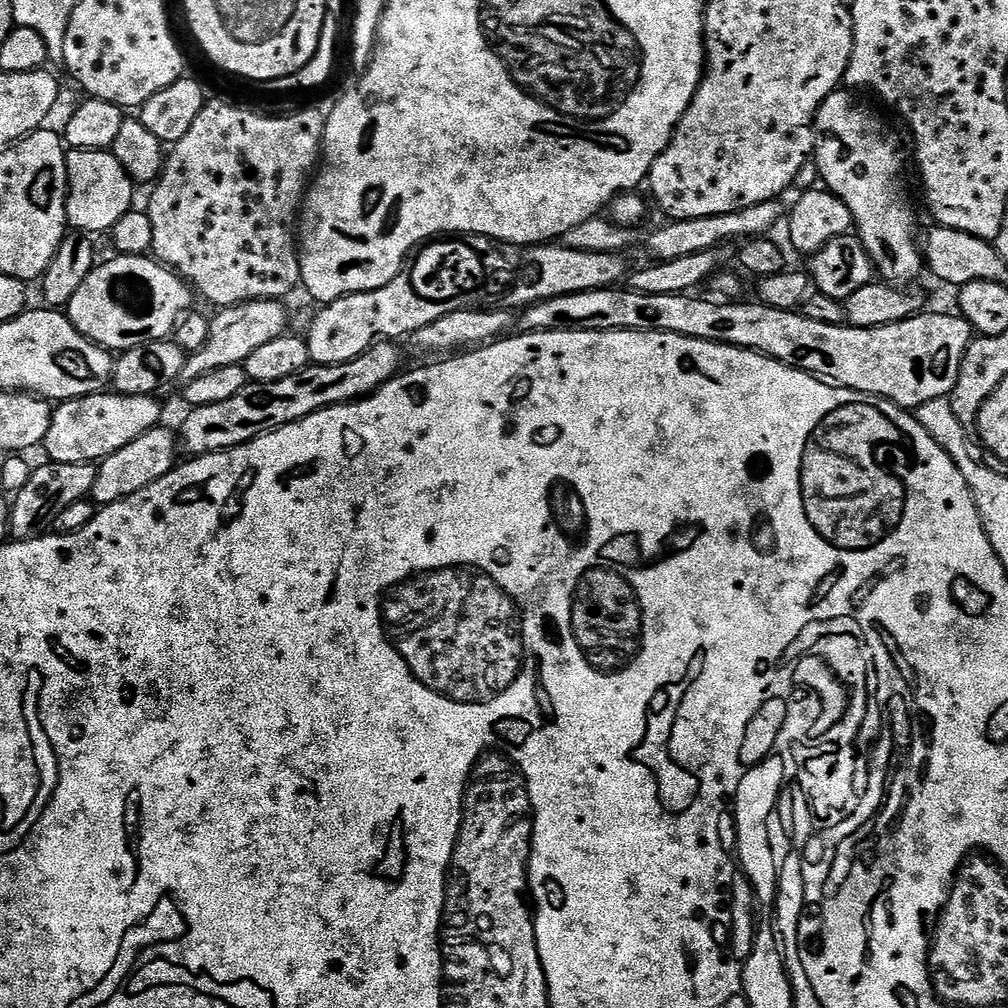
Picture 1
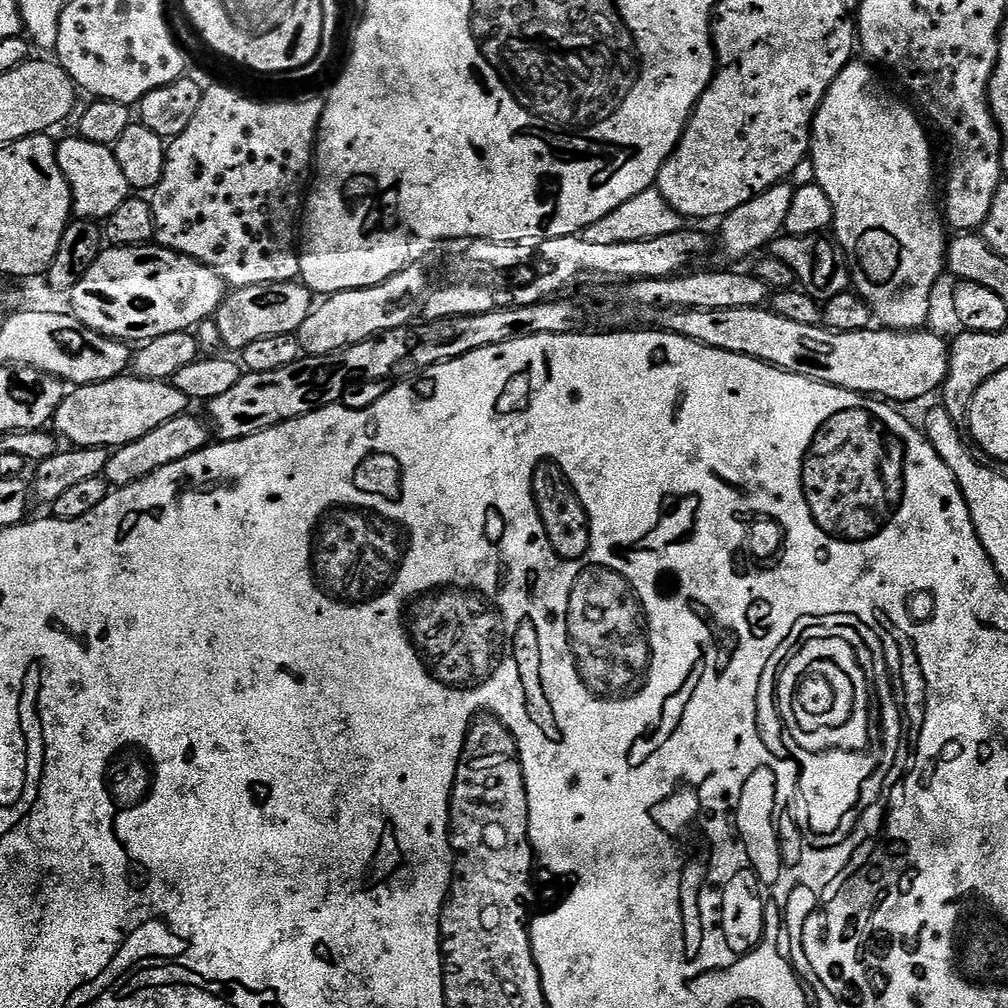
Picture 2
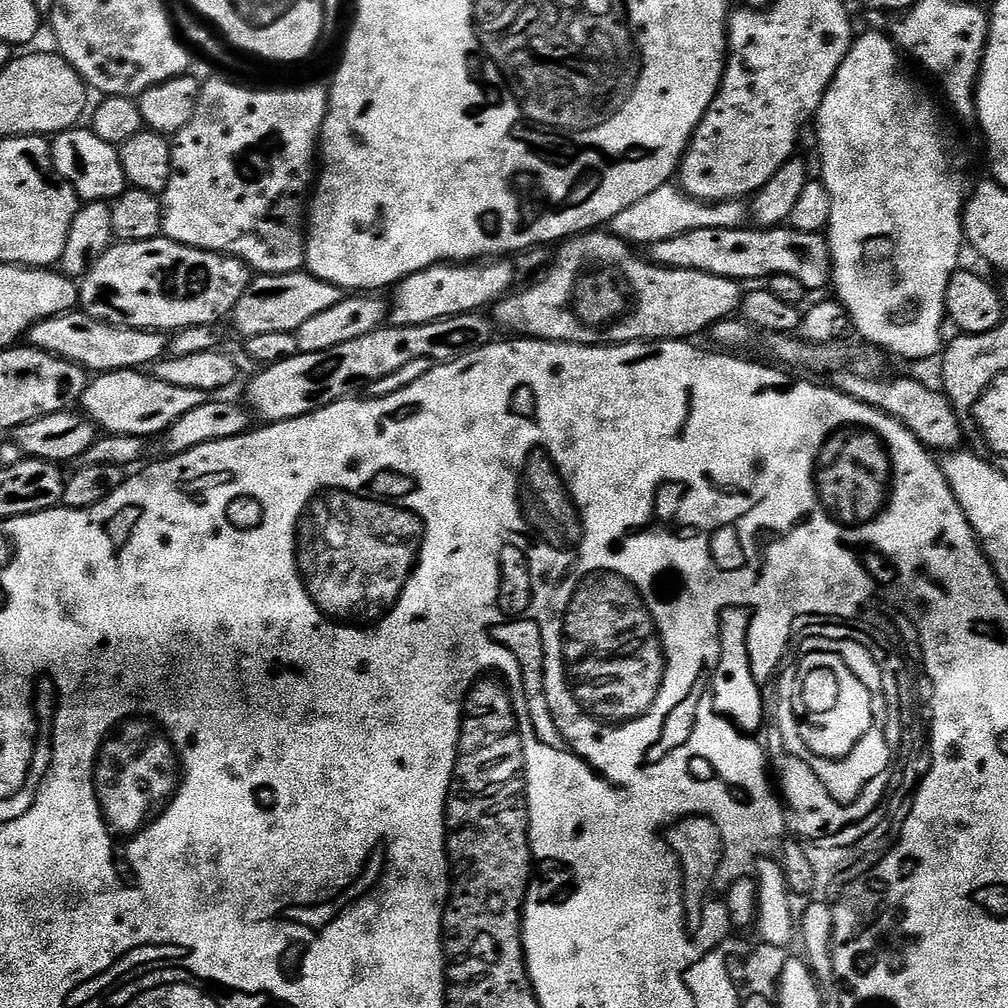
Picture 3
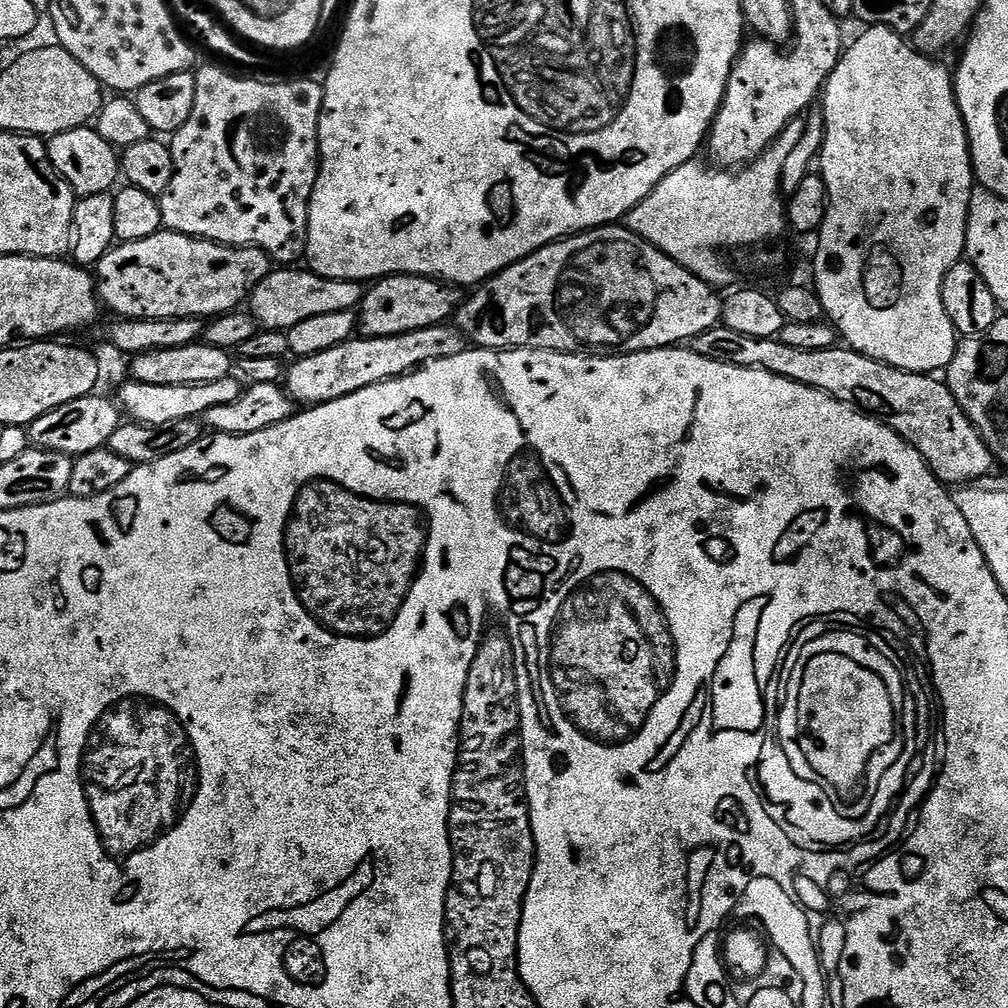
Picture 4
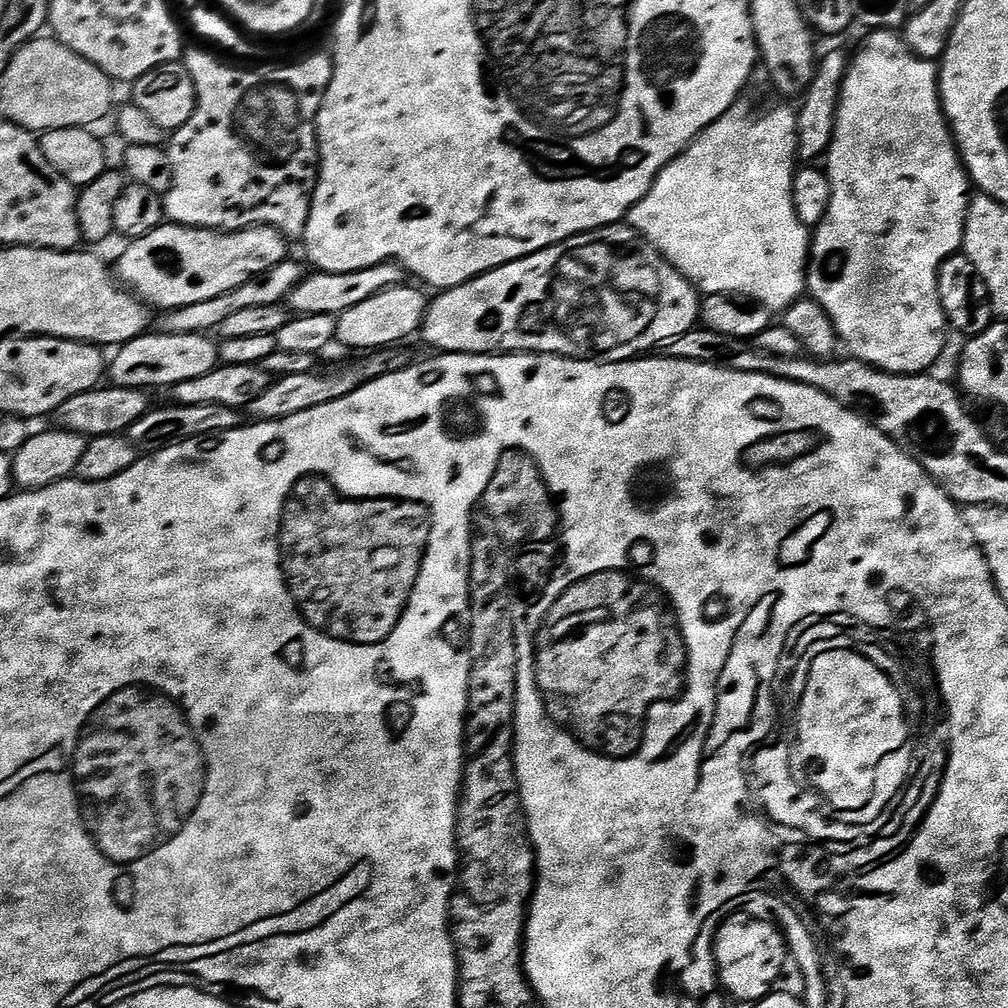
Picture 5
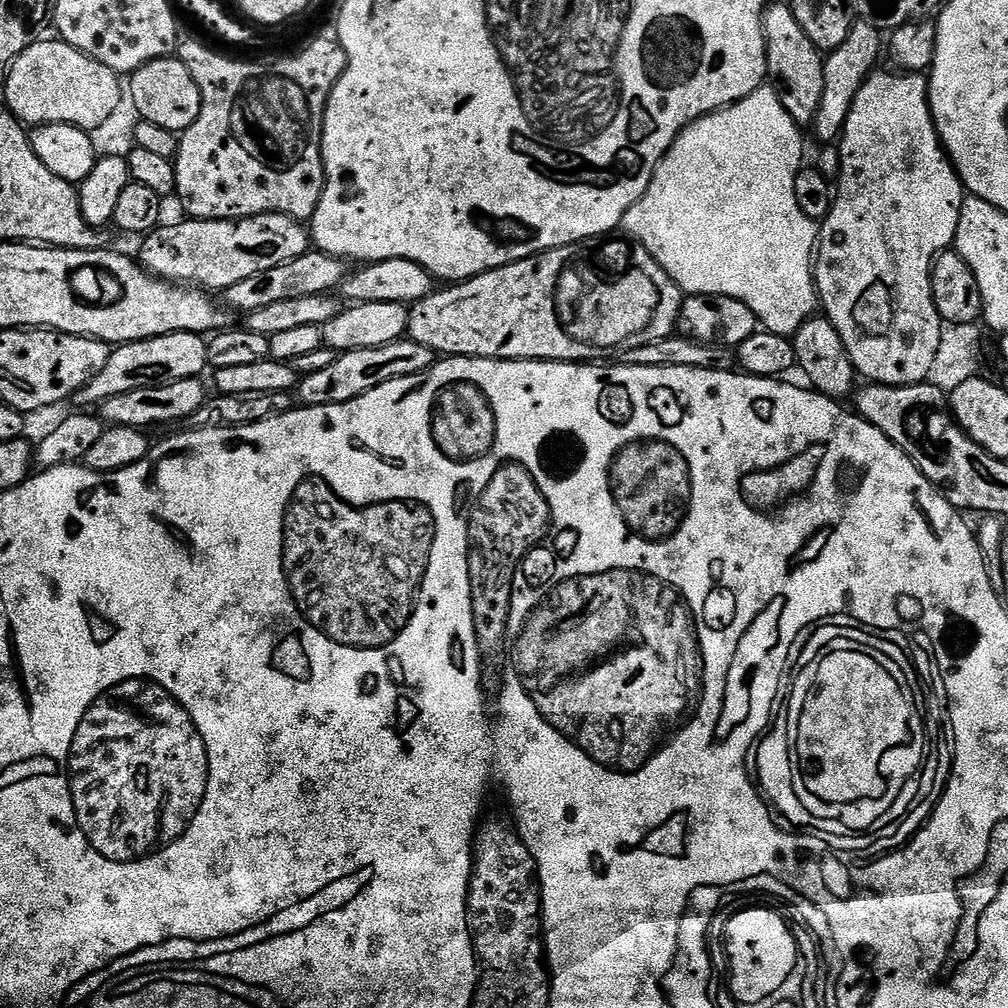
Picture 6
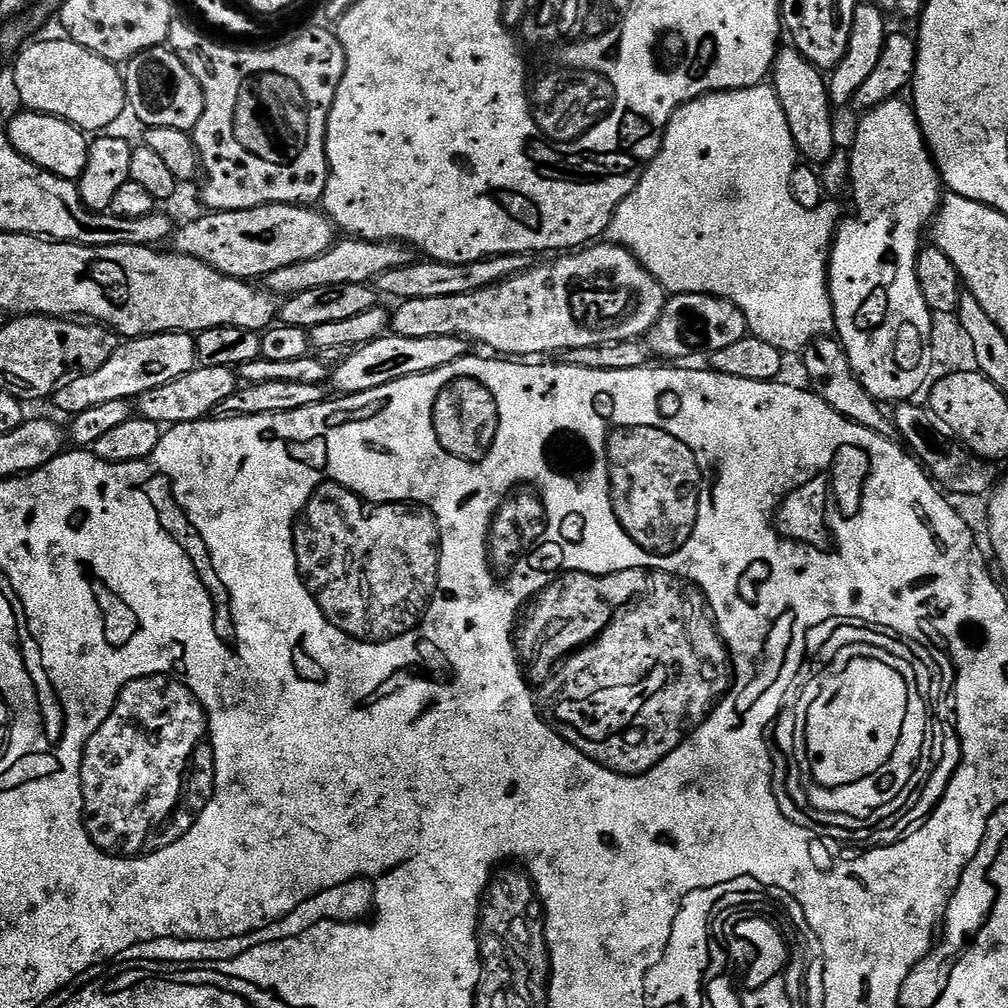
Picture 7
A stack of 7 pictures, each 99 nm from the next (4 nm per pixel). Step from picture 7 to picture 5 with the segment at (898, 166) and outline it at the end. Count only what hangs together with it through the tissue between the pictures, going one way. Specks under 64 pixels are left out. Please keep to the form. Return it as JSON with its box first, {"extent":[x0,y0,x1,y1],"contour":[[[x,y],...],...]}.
{"extent":[807,30,970,376],"contour":[[[872,30],[867,33],[860,53],[851,57],[848,73],[840,91],[840,105],[836,111],[836,129],[832,144],[826,153],[826,171],[830,182],[830,210],[826,218],[817,224],[810,240],[807,291],[830,314],[836,327],[836,335],[849,348],[851,355],[863,364],[881,368],[883,372],[896,372],[900,376],[915,376],[929,371],[931,365],[942,352],[946,337],[944,311],[938,298],[938,274],[945,260],[957,255],[964,247],[964,227],[968,217],[970,199],[970,177],[960,159],[960,149],[952,139],[952,129],[944,116],[944,106],[940,102],[940,70],[931,60],[915,56],[895,31]]]}

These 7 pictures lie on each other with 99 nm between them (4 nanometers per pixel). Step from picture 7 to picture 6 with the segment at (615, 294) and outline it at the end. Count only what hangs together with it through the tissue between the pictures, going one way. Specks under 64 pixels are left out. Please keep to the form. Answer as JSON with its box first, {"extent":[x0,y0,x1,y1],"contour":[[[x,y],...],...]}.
{"extent":[406,234,682,362],"contour":[[[620,234],[597,236],[595,240],[583,240],[577,244],[562,246],[561,248],[555,248],[549,252],[539,252],[537,256],[531,256],[525,260],[519,260],[513,264],[507,264],[501,268],[495,268],[489,272],[483,272],[481,276],[475,276],[469,280],[461,280],[453,283],[451,286],[444,286],[441,288],[444,288],[441,290],[441,292],[440,289],[434,290],[426,298],[422,298],[417,304],[413,304],[408,308],[408,330],[406,336],[407,339],[418,342],[422,346],[426,346],[429,350],[431,350],[431,352],[435,352],[444,358],[450,356],[479,356],[481,360],[558,360],[561,362],[600,362],[605,359],[603,356],[612,356],[616,351],[618,351],[617,353],[626,353],[630,350],[634,350],[638,346],[646,346],[646,342],[658,342],[662,338],[673,335],[673,333],[677,331],[680,322],[680,305],[682,303],[682,293],[680,287],[678,287],[677,284],[675,284],[674,281],[669,278],[669,276],[666,274],[666,270],[662,270],[662,266],[658,266],[658,262],[654,262],[654,258],[646,250],[646,246],[642,246],[638,241],[631,238],[625,238]]]}

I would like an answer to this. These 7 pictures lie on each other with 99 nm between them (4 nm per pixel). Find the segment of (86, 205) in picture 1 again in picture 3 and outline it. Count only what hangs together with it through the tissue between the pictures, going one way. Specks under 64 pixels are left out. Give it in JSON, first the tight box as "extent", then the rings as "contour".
{"extent":[51,126,129,202],"contour":[[[77,126],[61,132],[51,141],[52,161],[56,172],[76,191],[84,202],[115,202],[129,187],[122,170],[120,149],[110,142],[102,142],[87,127]]]}

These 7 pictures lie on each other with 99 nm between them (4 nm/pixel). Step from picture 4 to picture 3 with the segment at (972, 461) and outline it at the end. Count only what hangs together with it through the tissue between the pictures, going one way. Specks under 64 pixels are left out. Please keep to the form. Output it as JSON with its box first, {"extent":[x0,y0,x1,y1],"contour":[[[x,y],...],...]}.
{"extent":[835,370,964,454],"contour":[[[840,370],[835,373],[835,387],[839,391],[845,392],[850,398],[860,400],[863,404],[874,406],[882,410],[886,415],[900,420],[905,426],[924,444],[929,450],[935,450],[940,454],[947,454],[961,447],[960,439],[963,438],[964,432],[960,429],[961,417],[952,408],[952,403],[943,391],[927,388],[924,384],[919,384],[916,380],[879,380],[876,376],[863,376],[860,372],[848,372],[849,370]]]}

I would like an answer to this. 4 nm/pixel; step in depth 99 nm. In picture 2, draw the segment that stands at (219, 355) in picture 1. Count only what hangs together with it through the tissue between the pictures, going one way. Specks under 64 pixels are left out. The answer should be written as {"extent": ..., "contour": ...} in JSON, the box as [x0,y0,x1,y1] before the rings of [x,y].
{"extent":[214,280,313,350],"contour":[[[287,280],[281,284],[259,284],[229,291],[214,319],[225,347],[228,350],[242,350],[250,346],[250,342],[258,342],[258,338],[299,333],[302,322],[306,322],[313,307],[313,292],[303,283]]]}

